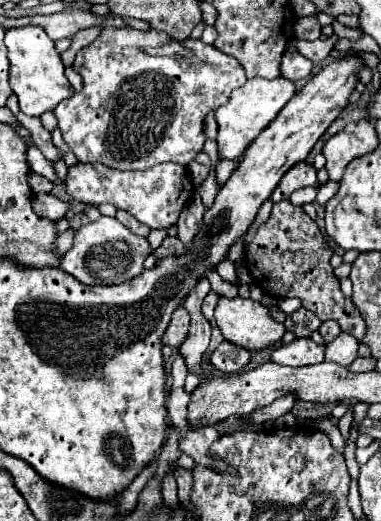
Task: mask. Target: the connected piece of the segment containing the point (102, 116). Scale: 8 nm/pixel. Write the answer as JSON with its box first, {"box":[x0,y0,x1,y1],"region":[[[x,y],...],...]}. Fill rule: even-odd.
{"box":[53,28,247,170],"region":[[[107,28],[107,32],[101,32],[95,42],[77,52],[73,70],[81,74],[83,90],[59,102],[53,112],[59,120],[63,140],[79,162],[101,162],[117,170],[147,170],[161,162],[187,166],[197,156],[197,152],[201,152],[207,138],[203,132],[205,116],[209,112],[215,112],[215,108],[227,104],[231,92],[243,86],[247,82],[247,76],[243,72],[243,66],[233,56],[227,56],[215,46],[203,44],[195,38],[187,38],[183,42],[187,48],[191,48],[193,54],[189,58],[183,56],[183,60],[175,60],[175,56],[151,56],[141,50],[149,46],[157,48],[159,44],[167,44],[167,40],[173,38],[167,36],[167,32],[155,32],[155,28],[121,28],[121,32]]]}

